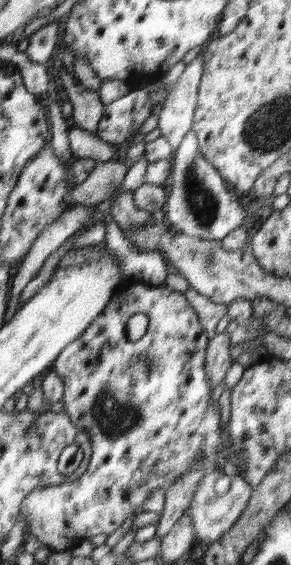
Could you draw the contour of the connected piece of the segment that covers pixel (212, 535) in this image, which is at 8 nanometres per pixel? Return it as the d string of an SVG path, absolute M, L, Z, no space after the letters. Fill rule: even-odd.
M226 469L209 470L199 480L189 506L189 513L195 526L195 540L218 541L219 537L232 529L236 521L242 516L242 512L250 500L252 490L253 487L250 483L239 474L232 474ZM224 475L230 475L231 485L228 492L222 494L220 490L216 490L216 482L220 482L220 478L224 478Z

